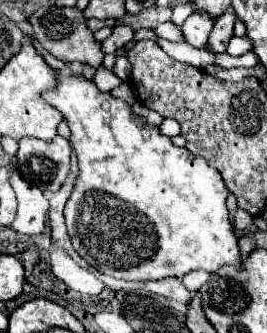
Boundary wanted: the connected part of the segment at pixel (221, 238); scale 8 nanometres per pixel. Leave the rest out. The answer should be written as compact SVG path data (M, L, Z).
M54 71L56 89L44 91L42 97L62 113L72 131L70 143L78 157L80 173L64 211L68 235L78 255L100 273L128 281L182 277L194 269L214 273L222 265L240 265L238 239L226 211L228 189L218 169L210 167L206 159L194 157L188 149L176 147L158 127L144 127L144 121L138 121L126 101L98 91L86 77Z

